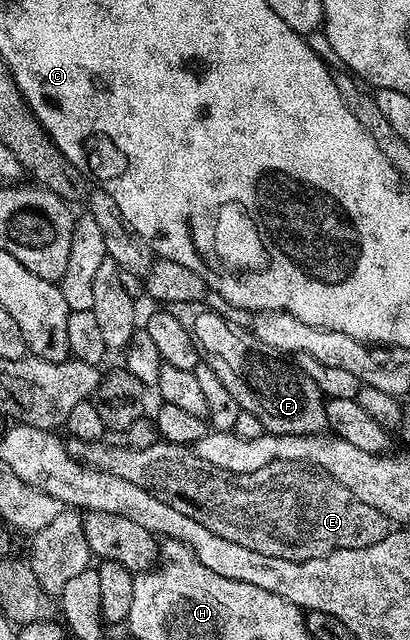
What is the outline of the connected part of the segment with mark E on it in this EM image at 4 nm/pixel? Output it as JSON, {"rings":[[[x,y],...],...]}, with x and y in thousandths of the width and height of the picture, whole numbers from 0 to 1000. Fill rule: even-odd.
{"rings":[[[176,686],[168,698],[176,713],[200,723],[280,741],[285,747],[305,747],[305,753],[324,753],[324,759],[368,769],[373,778],[412,784],[422,797],[441,797],[441,803],[471,809],[471,816],[490,816],[490,822],[520,828],[520,834],[539,834],[539,841],[578,847],[578,853],[627,859],[627,866],[646,866],[656,872],[695,872],[732,881],[746,875],[800,869],[834,856],[920,853],[920,847],[929,847],[959,830],[956,814],[929,803],[929,797],[890,791],[890,784],[880,784],[849,763],[832,759],[822,747],[756,725],[678,719],[656,728],[637,728],[637,734],[617,734],[617,741],[568,741],[510,728],[510,722],[493,719],[454,694],[380,691],[361,700],[288,700],[280,694],[256,692],[202,692]]]}

